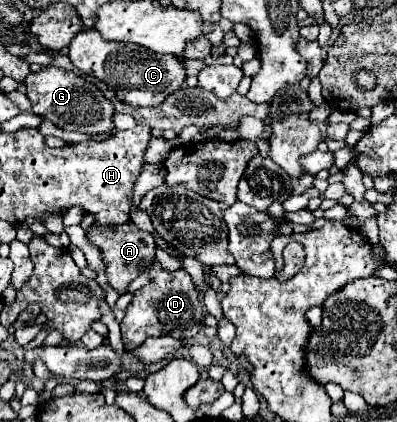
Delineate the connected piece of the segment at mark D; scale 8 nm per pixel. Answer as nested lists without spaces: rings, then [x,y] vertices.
[[[155,262],[155,266],[147,266],[147,270],[143,272],[149,274],[153,280],[151,284],[135,292],[135,298],[129,304],[127,314],[121,322],[121,334],[123,334],[125,348],[135,350],[149,336],[173,336],[179,340],[193,338],[203,326],[203,302],[201,302],[201,294],[195,288],[191,276],[185,270],[167,272],[161,268],[159,262]]]

